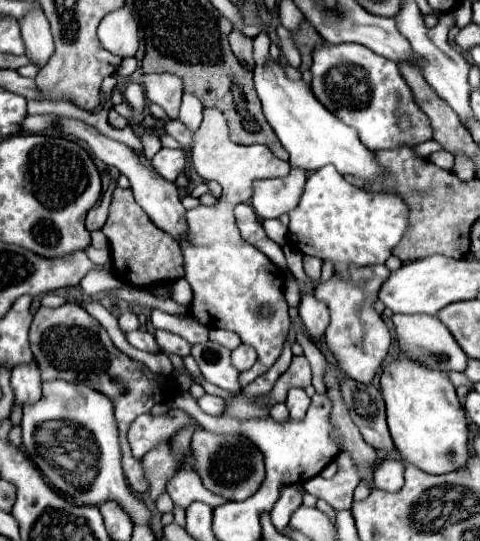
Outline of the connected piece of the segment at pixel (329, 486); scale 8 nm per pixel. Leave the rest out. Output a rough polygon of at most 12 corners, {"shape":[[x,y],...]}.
{"shape":[[347,453],[333,479],[307,481],[307,491],[335,511],[349,509],[359,485]]}

